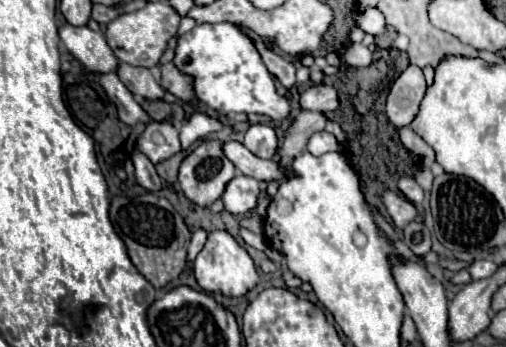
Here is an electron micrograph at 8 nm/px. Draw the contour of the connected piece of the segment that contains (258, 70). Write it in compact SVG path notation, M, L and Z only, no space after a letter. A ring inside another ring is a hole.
M232 23L196 25L176 45L174 63L180 71L194 75L196 97L218 113L260 113L274 121L290 117L290 101L276 93L272 77L250 37Z

